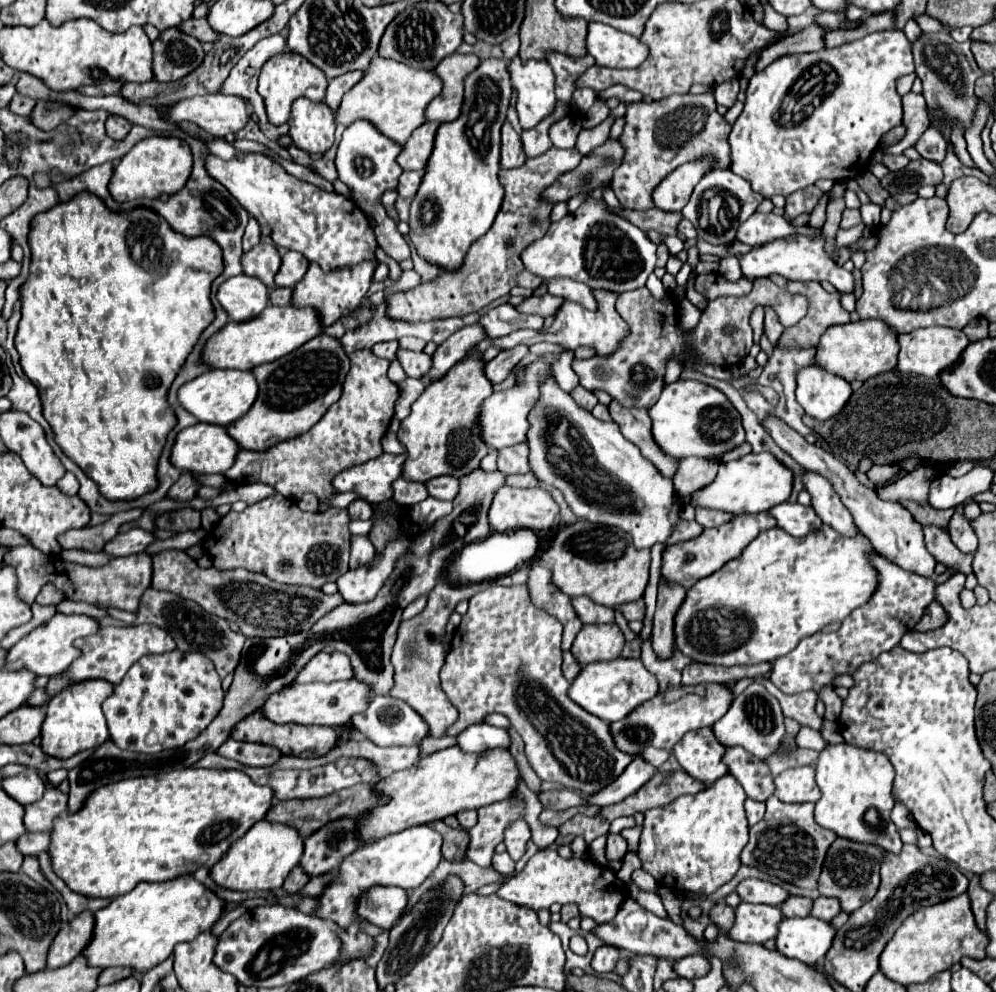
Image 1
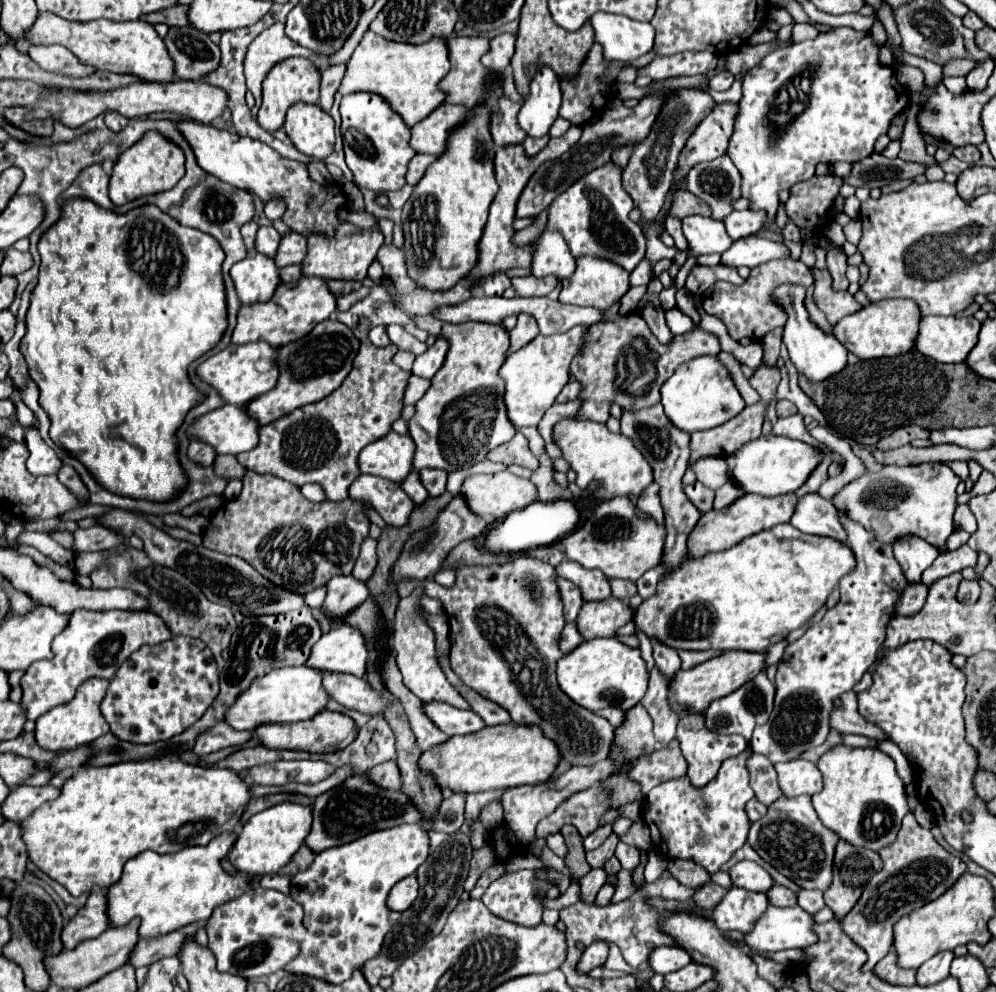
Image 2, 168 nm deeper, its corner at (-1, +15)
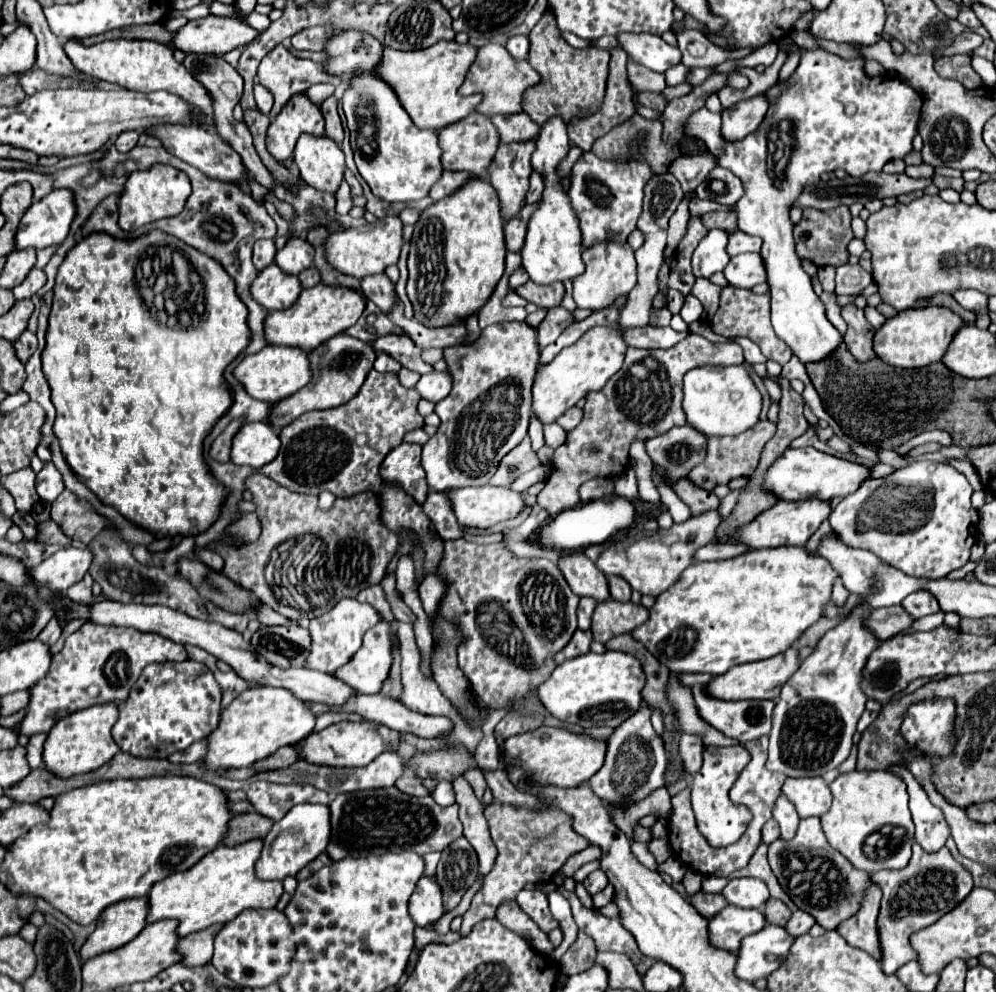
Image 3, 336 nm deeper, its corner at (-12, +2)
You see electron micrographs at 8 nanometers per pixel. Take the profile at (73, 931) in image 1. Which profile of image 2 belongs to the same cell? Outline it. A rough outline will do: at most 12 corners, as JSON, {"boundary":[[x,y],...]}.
{"boundary":[[95,890],[65,924],[61,940],[75,948],[109,928],[107,892]]}

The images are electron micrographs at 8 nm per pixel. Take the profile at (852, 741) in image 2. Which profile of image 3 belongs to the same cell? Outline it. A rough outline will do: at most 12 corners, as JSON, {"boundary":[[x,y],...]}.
{"boundary":[[904,765],[890,771],[908,785],[916,843],[938,851],[950,837],[942,811]]}

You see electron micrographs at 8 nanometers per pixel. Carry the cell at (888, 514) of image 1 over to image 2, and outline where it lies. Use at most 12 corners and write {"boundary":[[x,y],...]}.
{"boundary":[[915,536],[893,546],[907,582],[919,584],[939,554]]}

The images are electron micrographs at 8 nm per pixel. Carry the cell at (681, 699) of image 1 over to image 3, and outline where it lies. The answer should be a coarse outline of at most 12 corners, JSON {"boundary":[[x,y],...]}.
{"boundary":[[792,647],[734,665],[706,685],[720,701],[778,699],[798,669]]}

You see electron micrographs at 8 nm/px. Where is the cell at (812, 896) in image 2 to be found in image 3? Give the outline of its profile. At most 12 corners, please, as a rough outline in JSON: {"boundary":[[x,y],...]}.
{"boundary":[[802,909],[792,913],[786,929],[798,937],[808,933],[816,925],[810,913]]}

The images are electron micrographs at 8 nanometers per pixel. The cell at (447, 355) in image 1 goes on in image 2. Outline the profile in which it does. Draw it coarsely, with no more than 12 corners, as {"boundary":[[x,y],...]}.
{"boundary":[[437,340],[417,356],[413,374],[431,380],[443,366],[449,344]]}

